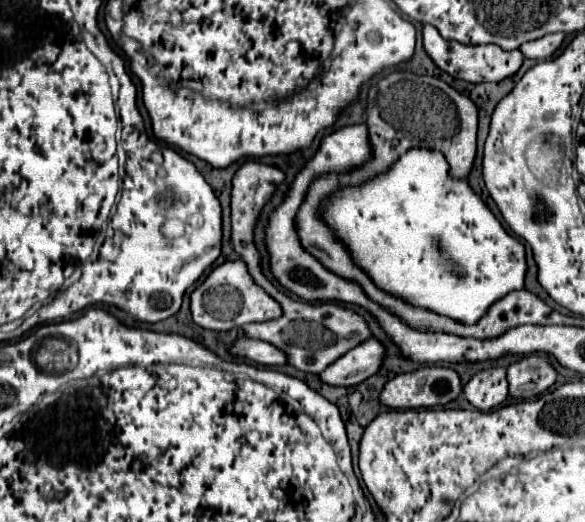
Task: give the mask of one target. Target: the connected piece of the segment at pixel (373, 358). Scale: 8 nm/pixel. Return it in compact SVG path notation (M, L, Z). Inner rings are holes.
M369 338L321 372L321 380L333 386L355 386L377 374L383 366L383 360L385 346L377 338Z

